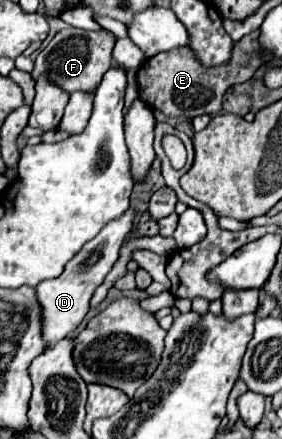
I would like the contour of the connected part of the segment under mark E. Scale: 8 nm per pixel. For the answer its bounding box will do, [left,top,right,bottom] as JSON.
[137,32,263,120]

